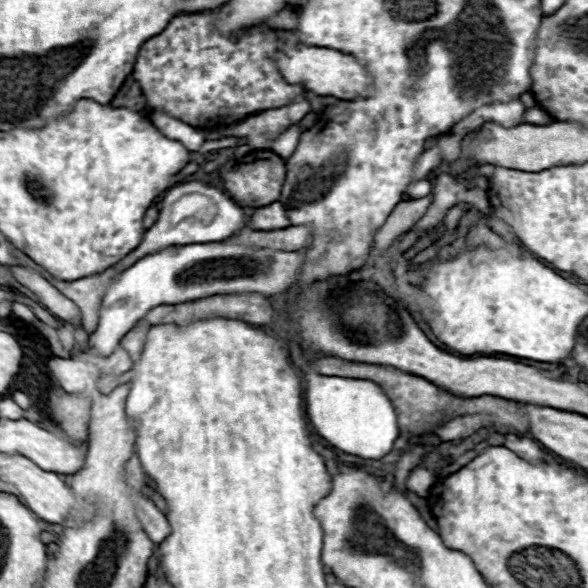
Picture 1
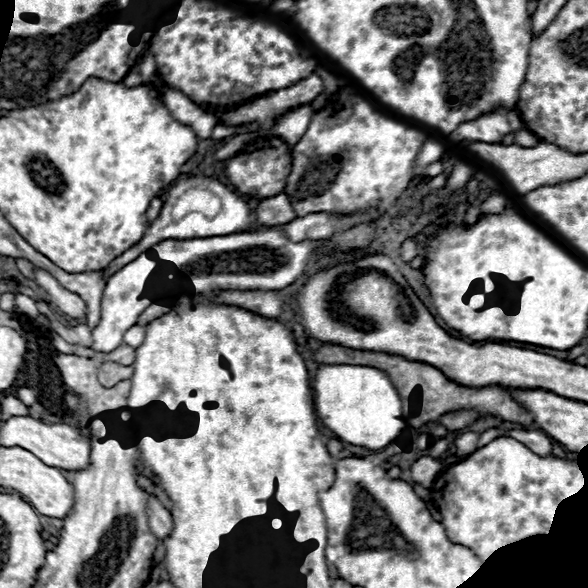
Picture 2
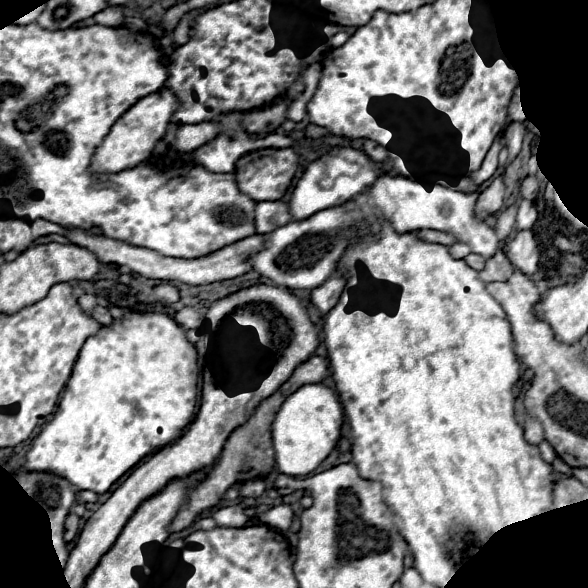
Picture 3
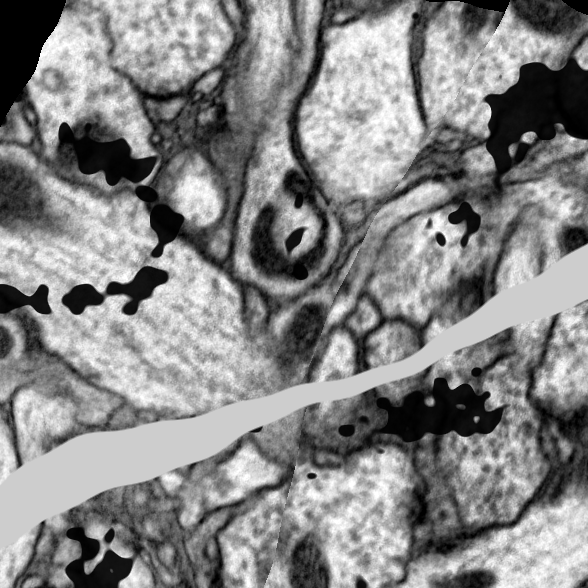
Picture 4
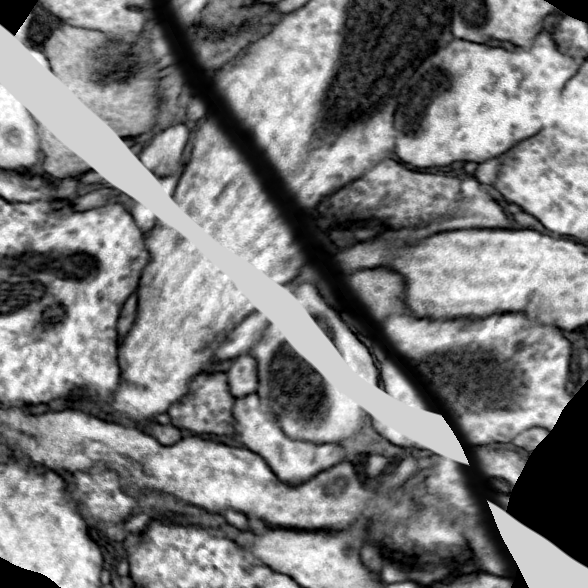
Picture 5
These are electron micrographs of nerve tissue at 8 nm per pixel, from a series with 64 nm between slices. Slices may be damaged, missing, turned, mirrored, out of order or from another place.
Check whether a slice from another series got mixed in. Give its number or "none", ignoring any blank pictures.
none

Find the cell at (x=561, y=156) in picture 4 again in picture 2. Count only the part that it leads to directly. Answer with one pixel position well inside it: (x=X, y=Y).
(x=489, y=128)

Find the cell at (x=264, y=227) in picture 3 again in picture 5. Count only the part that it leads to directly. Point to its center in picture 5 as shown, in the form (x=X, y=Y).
(x=242, y=371)

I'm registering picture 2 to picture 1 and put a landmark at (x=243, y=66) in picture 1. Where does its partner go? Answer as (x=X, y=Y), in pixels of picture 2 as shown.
(x=259, y=41)

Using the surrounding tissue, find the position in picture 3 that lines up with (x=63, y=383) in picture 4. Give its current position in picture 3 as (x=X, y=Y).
(x=527, y=326)

